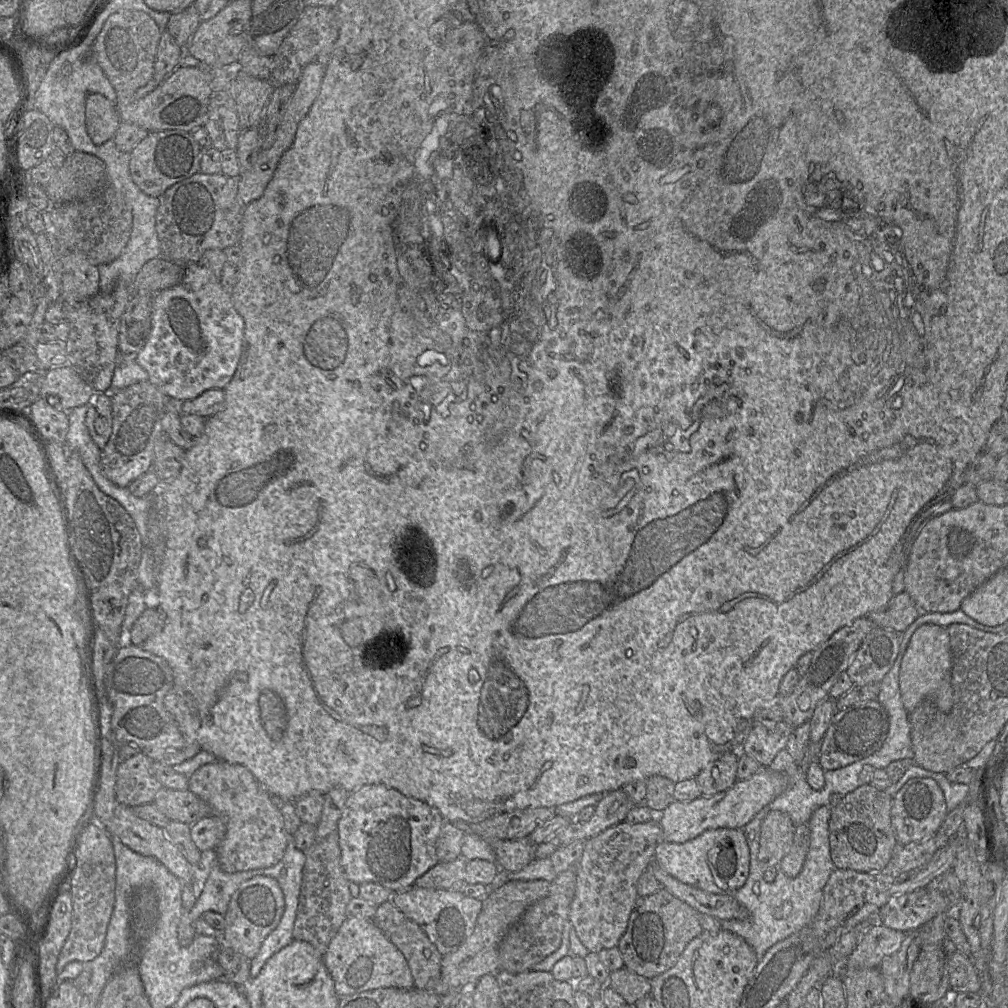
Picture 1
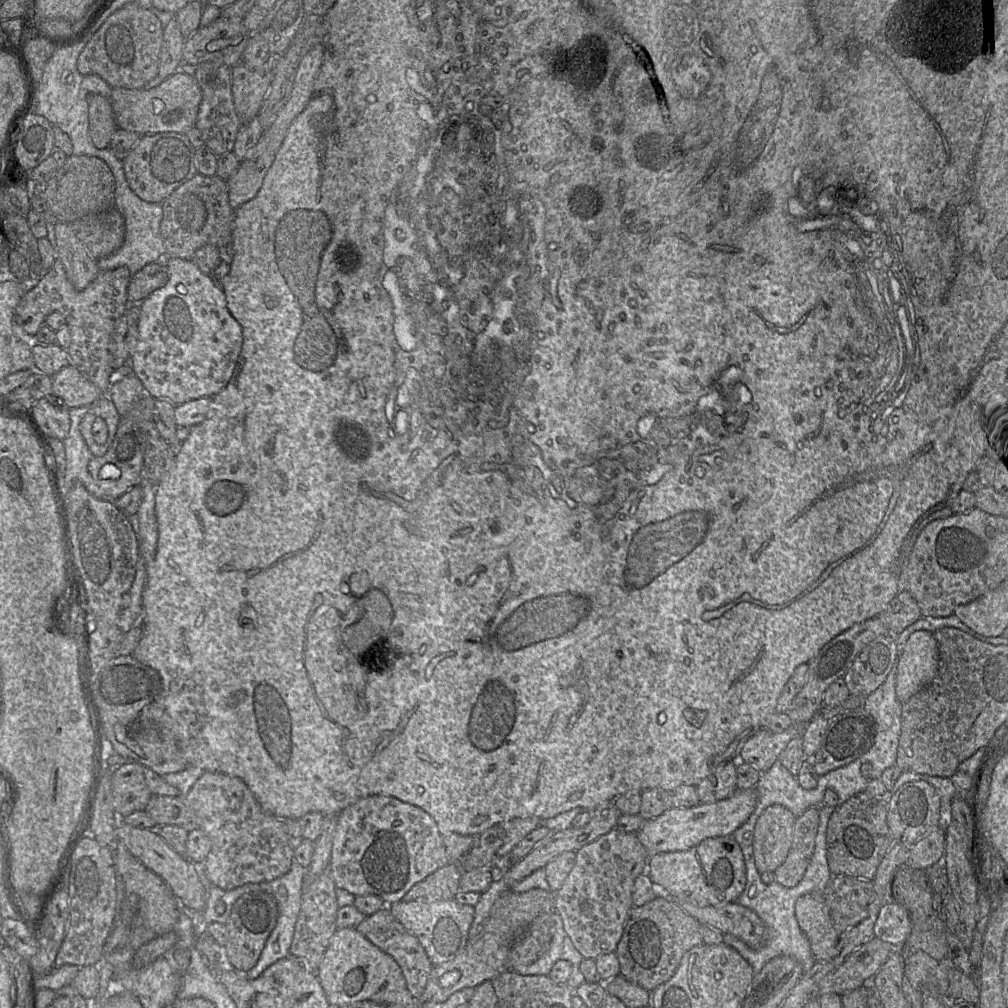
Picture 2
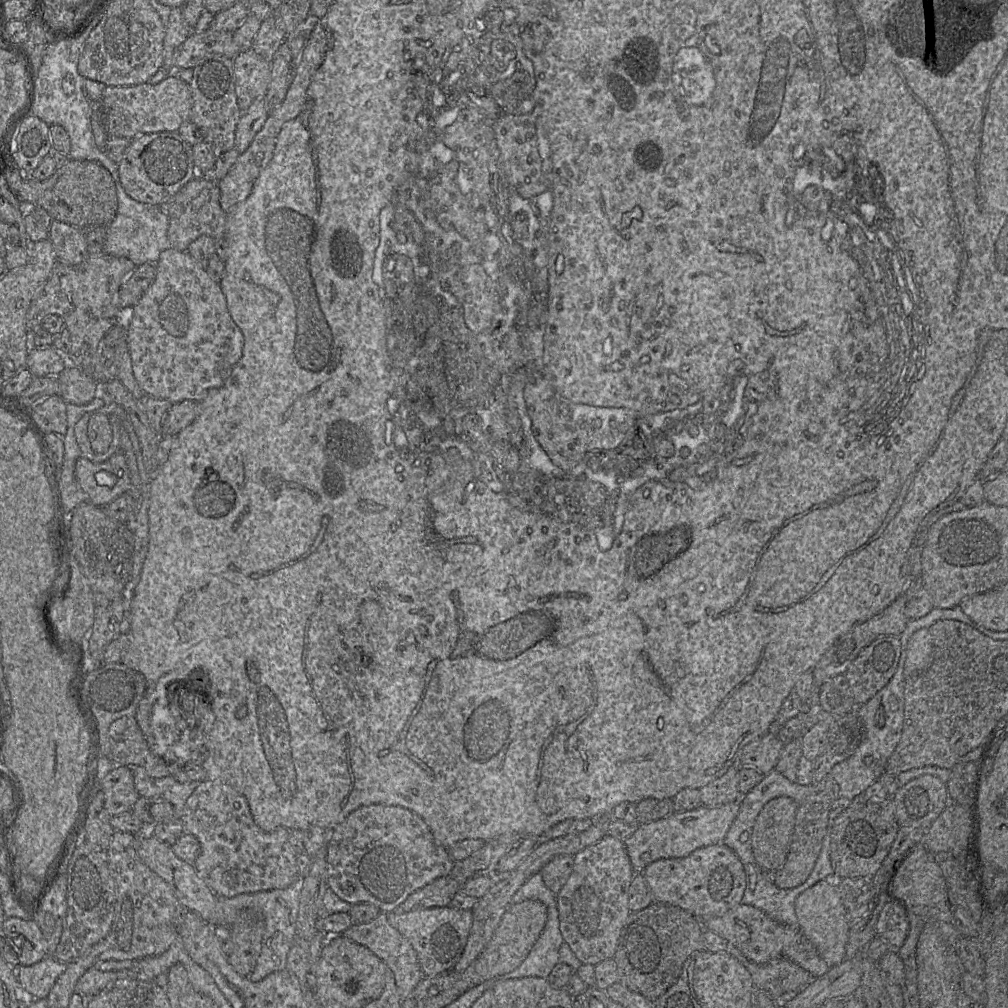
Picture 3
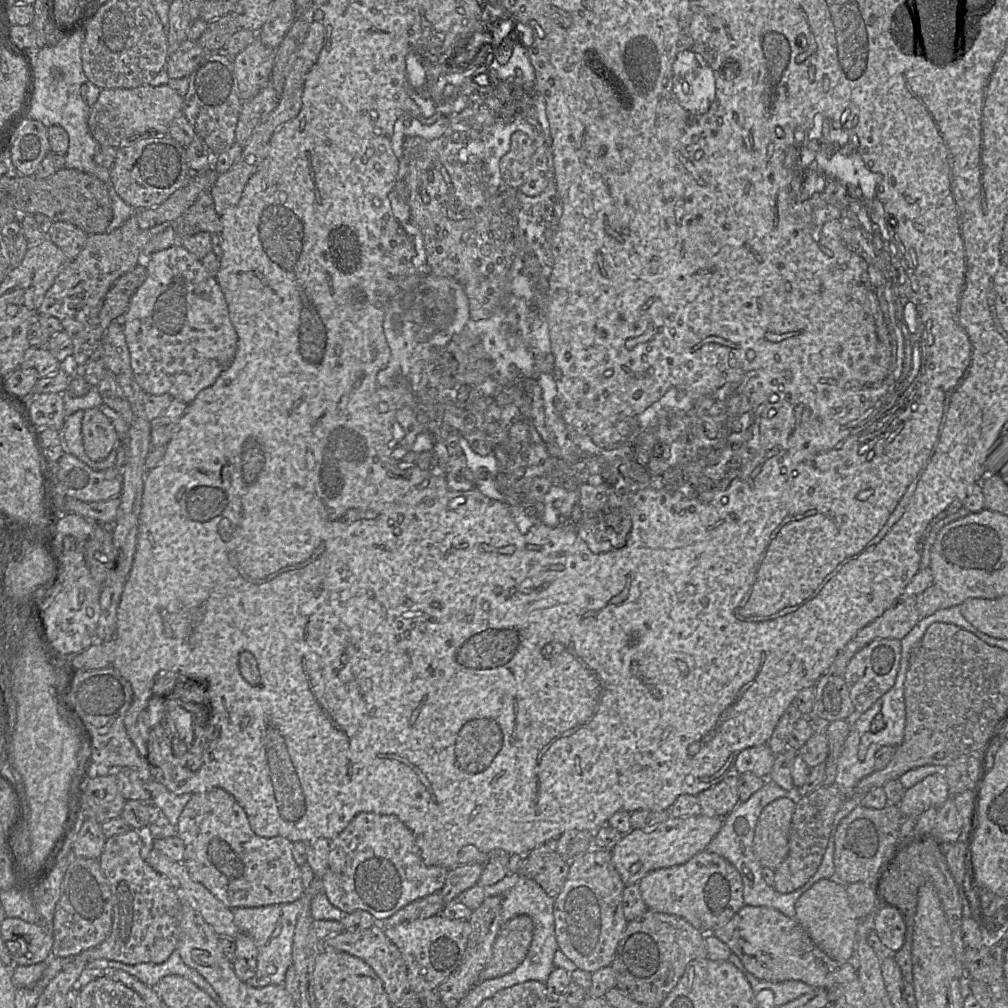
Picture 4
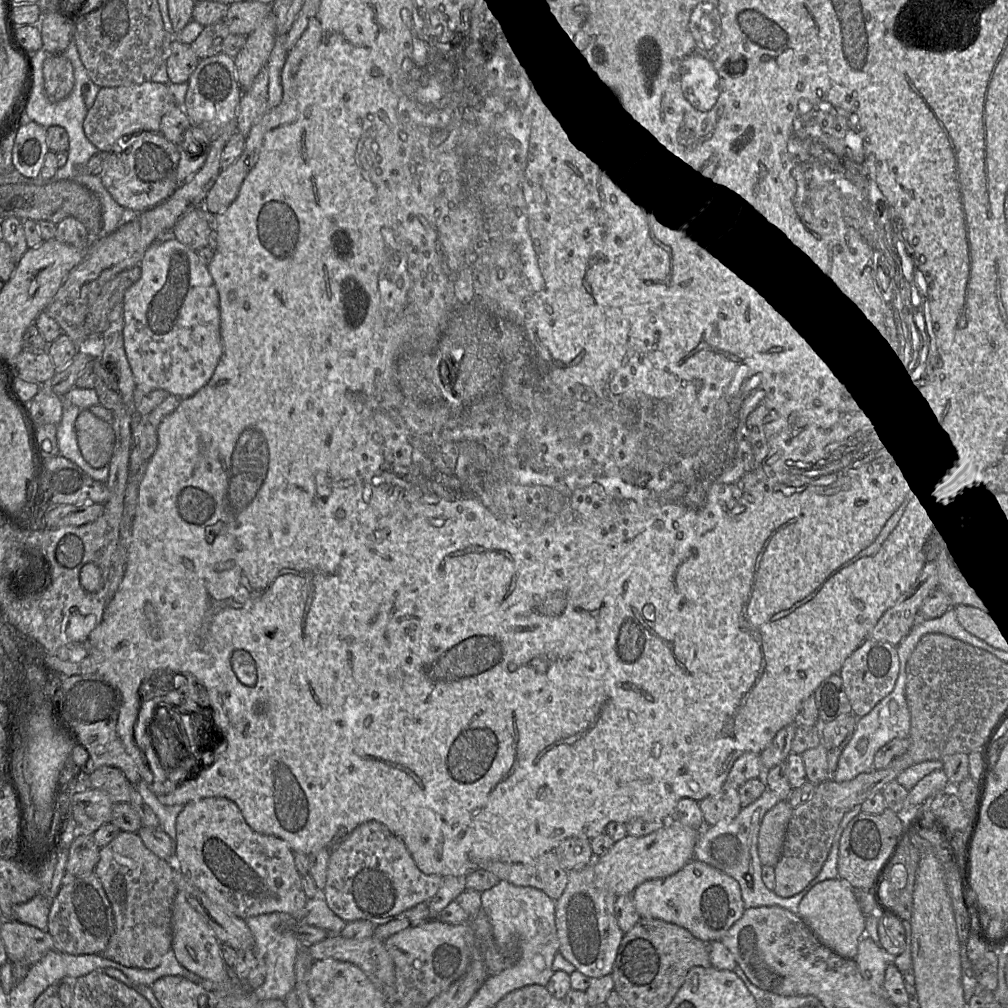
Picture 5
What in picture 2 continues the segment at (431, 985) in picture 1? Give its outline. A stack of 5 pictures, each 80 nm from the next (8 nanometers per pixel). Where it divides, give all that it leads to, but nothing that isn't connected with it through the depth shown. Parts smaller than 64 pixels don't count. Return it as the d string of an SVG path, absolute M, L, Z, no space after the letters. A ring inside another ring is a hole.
M384 905L382 909L367 916L357 925L356 930L397 962L405 978L408 991L414 998L420 998L433 965L418 939L391 914L389 906Z

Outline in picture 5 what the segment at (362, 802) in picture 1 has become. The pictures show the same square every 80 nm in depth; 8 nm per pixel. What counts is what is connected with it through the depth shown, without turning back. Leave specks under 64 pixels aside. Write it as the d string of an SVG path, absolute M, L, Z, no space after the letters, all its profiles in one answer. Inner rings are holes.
M370 820L358 825L330 849L322 894L329 908L345 922L365 919L376 926L419 903L428 902L442 879L439 875L423 873L403 840L382 823Z

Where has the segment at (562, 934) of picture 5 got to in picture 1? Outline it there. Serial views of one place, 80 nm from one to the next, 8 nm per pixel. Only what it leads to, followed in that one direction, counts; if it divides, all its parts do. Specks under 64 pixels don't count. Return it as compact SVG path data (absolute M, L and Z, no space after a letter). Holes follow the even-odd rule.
M655 816L646 823L630 824L624 820L585 842L582 857L576 865L576 892L570 905L568 921L589 952L598 954L603 949L618 946L638 897L638 879L654 861L655 848L660 841L662 841L662 828Z

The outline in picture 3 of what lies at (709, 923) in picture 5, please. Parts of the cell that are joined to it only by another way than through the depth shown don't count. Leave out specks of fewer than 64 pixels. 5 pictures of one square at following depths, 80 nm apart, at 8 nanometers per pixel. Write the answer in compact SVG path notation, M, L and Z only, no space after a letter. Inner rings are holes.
M723 843L698 848L687 857L656 860L644 869L643 876L654 901L678 906L698 919L723 915L741 903L746 888L743 864Z

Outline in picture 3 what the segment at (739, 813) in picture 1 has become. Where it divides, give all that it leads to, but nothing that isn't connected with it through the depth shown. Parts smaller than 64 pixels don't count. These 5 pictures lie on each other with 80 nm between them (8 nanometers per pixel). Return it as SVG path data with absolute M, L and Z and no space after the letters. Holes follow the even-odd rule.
M739 801L715 808L701 805L690 811L673 812L665 818L637 825L636 830L623 841L635 874L643 872L656 860L687 857L698 848L722 843L738 811Z

